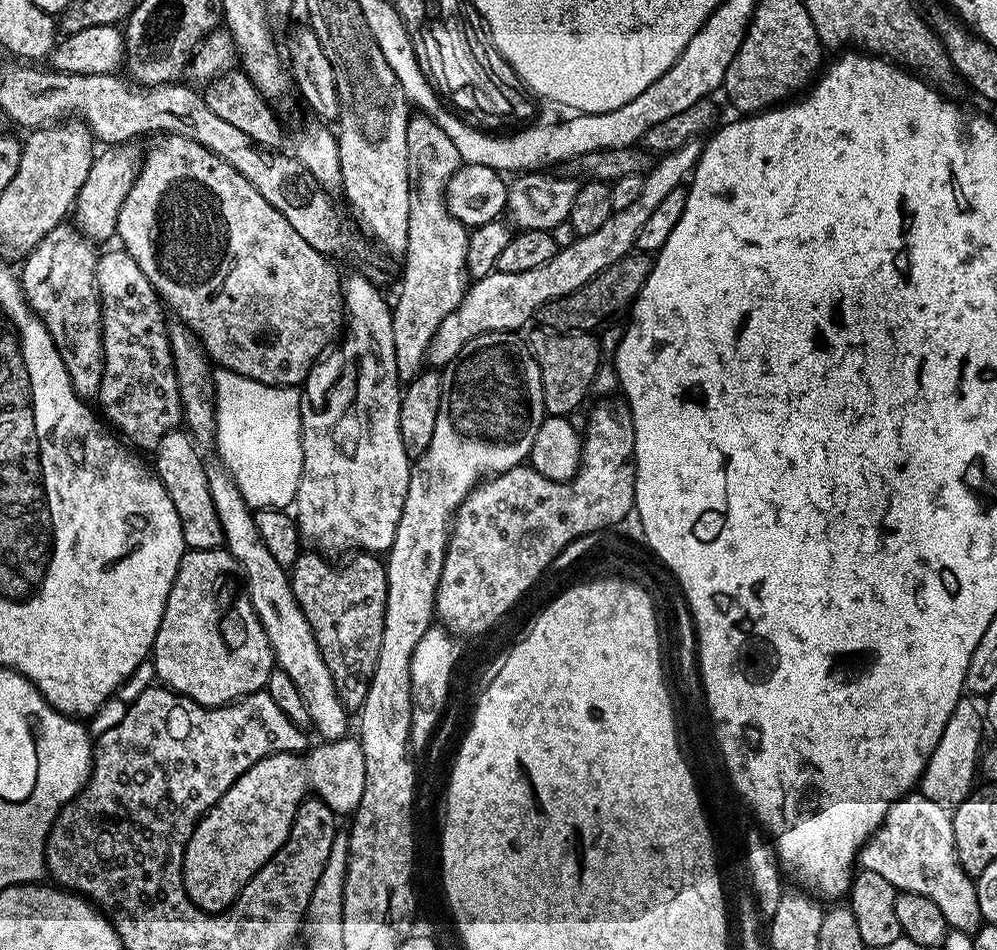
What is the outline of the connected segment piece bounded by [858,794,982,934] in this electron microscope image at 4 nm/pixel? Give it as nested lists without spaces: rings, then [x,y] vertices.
[[[919,794],[891,801],[880,829],[860,849],[858,864],[863,871],[886,878],[900,892],[922,894],[922,898],[938,902],[949,929],[972,934],[981,927],[976,882],[958,862],[952,813],[945,805]]]

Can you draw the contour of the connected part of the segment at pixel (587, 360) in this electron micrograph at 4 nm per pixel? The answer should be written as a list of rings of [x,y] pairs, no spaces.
[[[539,330],[530,340],[530,351],[536,357],[538,370],[542,374],[542,398],[544,410],[549,416],[573,415],[572,411],[584,400],[584,395],[593,391],[596,372],[602,363],[602,349],[599,339],[587,332],[553,334]]]

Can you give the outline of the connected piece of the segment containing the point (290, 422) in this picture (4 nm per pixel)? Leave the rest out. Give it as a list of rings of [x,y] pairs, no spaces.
[[[220,368],[218,372],[217,429],[236,428],[234,479],[249,508],[287,509],[295,501],[304,455],[300,433],[299,387],[275,388]]]

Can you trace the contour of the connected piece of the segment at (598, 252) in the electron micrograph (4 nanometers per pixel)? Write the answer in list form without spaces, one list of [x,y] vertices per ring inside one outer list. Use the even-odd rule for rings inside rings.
[[[695,139],[672,152],[665,153],[659,159],[661,161],[655,161],[645,173],[642,192],[633,205],[625,210],[613,212],[593,234],[579,236],[570,246],[559,249],[546,266],[536,266],[532,270],[524,270],[522,274],[494,271],[490,275],[484,275],[482,279],[473,281],[462,302],[438,326],[428,347],[427,363],[434,368],[447,367],[458,351],[462,350],[462,346],[478,334],[519,331],[520,327],[531,317],[533,319],[549,301],[573,293],[602,270],[606,270],[606,267],[629,255],[635,247],[637,234],[641,232],[642,226],[646,224],[655,207],[671,190],[681,187],[691,175],[697,161],[700,160],[702,148],[703,143]]]

